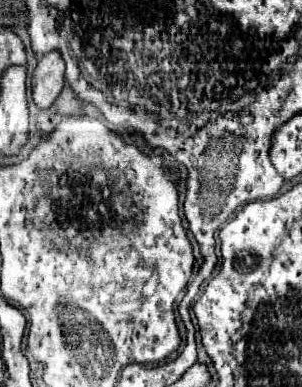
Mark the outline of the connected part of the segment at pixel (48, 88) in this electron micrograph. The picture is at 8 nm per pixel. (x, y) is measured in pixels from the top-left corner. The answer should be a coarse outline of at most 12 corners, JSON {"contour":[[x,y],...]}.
{"contour":[[40,58],[32,76],[34,102],[48,110],[64,88],[64,60]]}

